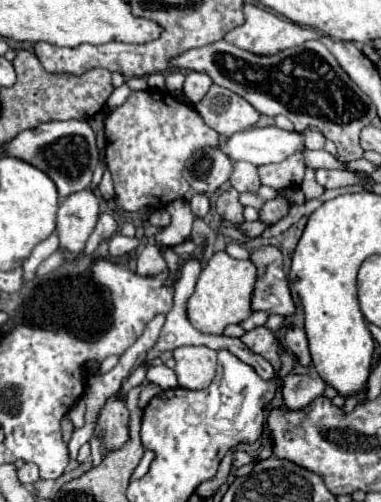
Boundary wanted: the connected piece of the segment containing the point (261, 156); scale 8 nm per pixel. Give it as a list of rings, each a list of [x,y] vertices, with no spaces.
[[[277,126],[249,128],[237,132],[217,146],[233,162],[245,160],[253,166],[283,162],[295,150],[303,150],[303,134],[295,130],[281,130]]]

